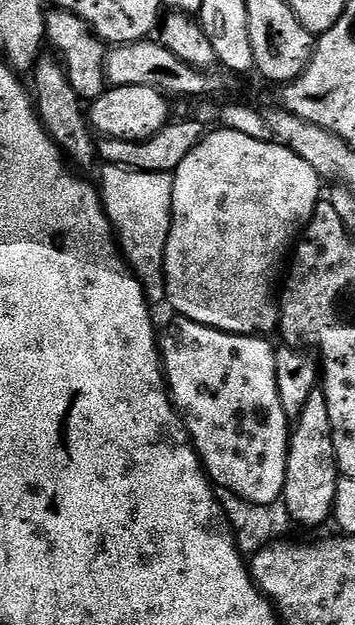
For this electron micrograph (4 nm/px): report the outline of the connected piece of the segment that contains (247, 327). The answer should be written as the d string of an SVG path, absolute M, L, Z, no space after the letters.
M225 128L217 129L212 131L211 134L209 131L202 141L196 144L196 148L192 148L192 152L188 152L188 156L184 156L184 160L172 175L174 180L174 187L172 188L172 228L170 229L168 248L166 249L166 297L168 306L175 310L173 312L175 315L210 326L213 330L223 330L229 334L270 336L270 333L273 330L275 333L280 326L276 298L275 295L274 298L270 295L270 273L273 272L274 265L286 253L286 257L291 253L296 239L310 223L310 217L314 214L315 208L323 197L324 182L323 179L318 177L317 172L312 168L312 164L300 160L300 156L296 156L296 152L292 152L288 146L283 146L274 140L268 142L252 140L252 136L244 136L244 132L236 132Z

